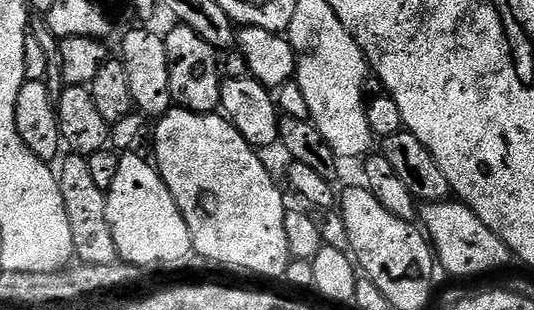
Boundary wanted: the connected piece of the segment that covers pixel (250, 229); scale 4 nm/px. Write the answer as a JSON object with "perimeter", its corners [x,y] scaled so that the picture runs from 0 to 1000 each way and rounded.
{"perimeter":[[[322,345],[288,403],[287,529],[309,603],[316,603],[354,732],[360,806],[388,848],[404,842],[410,855],[464,868],[466,877],[487,881],[493,894],[528,897],[549,842],[541,810],[541,771],[534,771],[534,694],[541,674],[539,665],[530,665],[530,623],[522,613],[521,590],[507,574],[506,552],[493,535],[493,519],[485,510],[491,503],[408,361],[363,365]]]}

